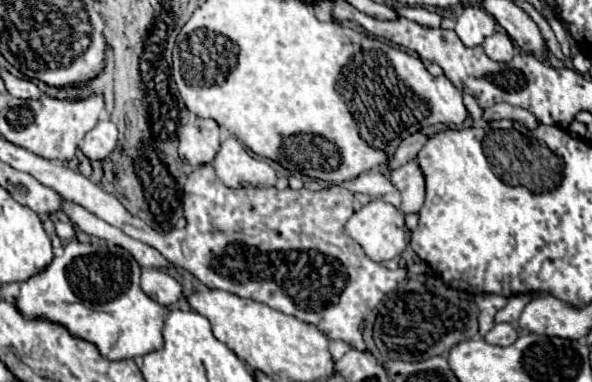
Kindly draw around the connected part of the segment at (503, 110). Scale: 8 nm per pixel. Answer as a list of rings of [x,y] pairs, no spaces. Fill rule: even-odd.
[[[497,103],[489,109],[483,111],[483,119],[485,121],[493,121],[493,119],[513,119],[513,121],[519,121],[523,125],[527,125],[527,129],[533,129],[537,125],[537,119],[533,113],[525,111],[525,109],[519,109],[519,107],[513,107],[513,105],[507,105],[507,103]]]

